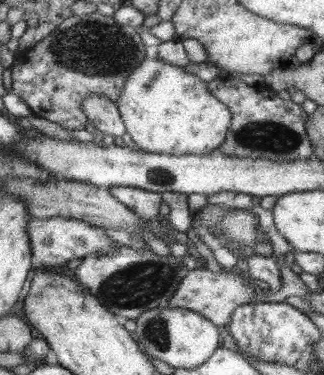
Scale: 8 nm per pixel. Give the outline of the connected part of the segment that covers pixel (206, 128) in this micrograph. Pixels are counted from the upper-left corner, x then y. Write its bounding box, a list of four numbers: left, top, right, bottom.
[116,57,233,154]

